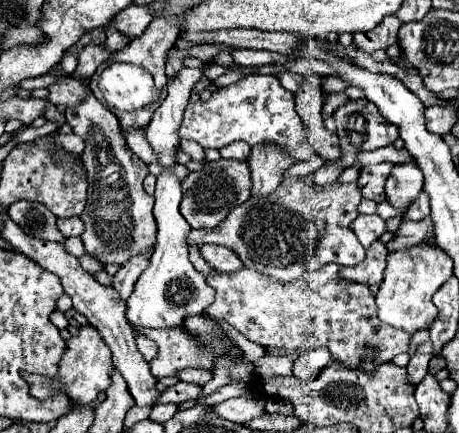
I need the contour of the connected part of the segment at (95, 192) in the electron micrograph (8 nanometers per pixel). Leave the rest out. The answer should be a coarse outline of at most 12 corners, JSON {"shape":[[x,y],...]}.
{"shape":[[95,95],[65,117],[85,141],[85,251],[153,251],[149,171]]}

